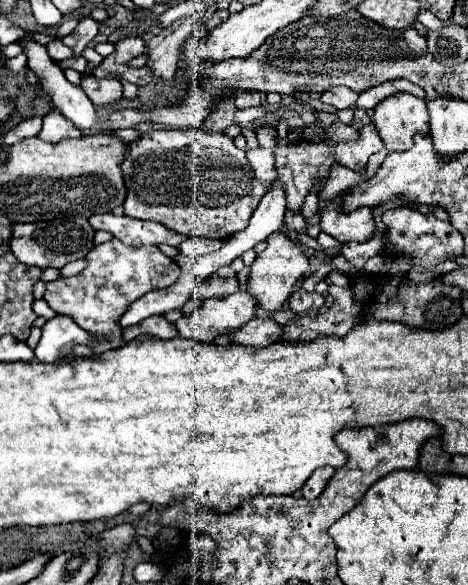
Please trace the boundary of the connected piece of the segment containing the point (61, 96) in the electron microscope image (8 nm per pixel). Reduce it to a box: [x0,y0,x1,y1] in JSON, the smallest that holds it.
[20,37,98,129]

